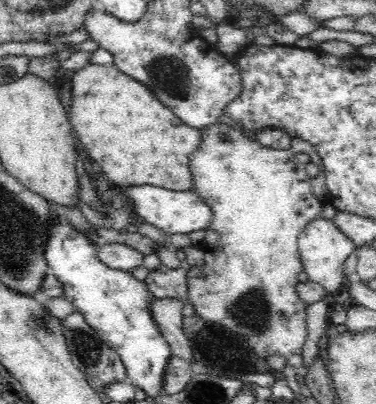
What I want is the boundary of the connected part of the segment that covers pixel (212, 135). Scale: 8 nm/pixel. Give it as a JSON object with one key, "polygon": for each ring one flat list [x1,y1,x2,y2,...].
{"polygon":[[226,120,214,122,200,130,201,142,199,148,191,153,189,166,193,175,193,192,199,195,212,208,213,218,210,225,206,227,206,236,200,249,206,253,204,264,196,267,192,266,187,272,188,300,194,305,195,315,198,315,202,322,212,322,230,332,238,332,244,335,252,349,260,358,266,360,270,355,282,355,282,357,291,358,294,353,302,353,302,346,306,341,306,319,308,305,304,304,297,297,296,285,298,285,298,274,303,271,303,262,299,251,299,235,306,228,306,225,313,219,319,217,322,211,321,202,314,194,311,188,311,177,306,173,306,166,296,159,292,150,271,148,260,145,260,143,250,140,244,135,244,132,237,129,233,124]]}

